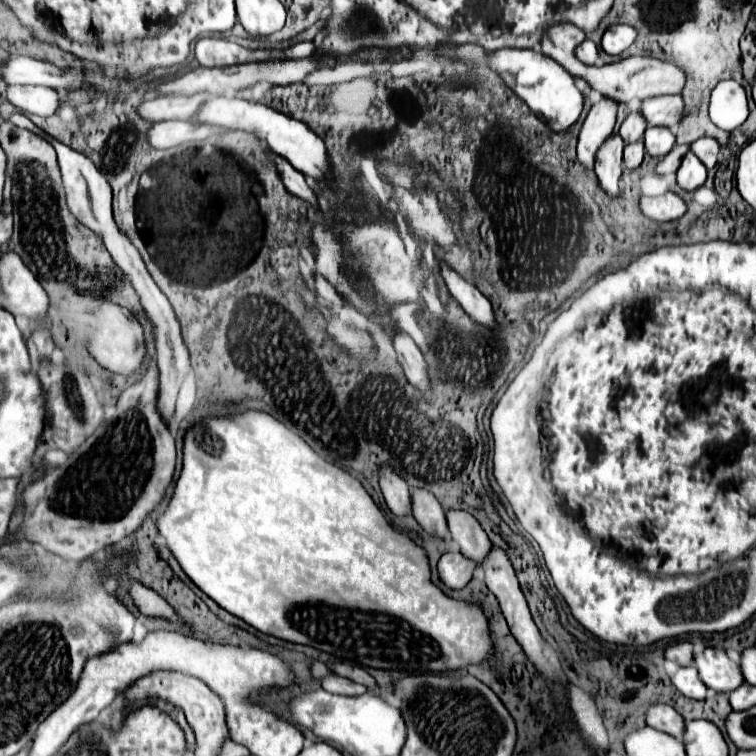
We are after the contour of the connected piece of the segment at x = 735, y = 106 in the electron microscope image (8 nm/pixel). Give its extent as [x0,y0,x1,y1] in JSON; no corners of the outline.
[709,79,749,131]

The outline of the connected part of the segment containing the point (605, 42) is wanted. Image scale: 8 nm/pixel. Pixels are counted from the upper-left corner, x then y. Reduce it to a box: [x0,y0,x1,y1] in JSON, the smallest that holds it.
[601,25,637,55]

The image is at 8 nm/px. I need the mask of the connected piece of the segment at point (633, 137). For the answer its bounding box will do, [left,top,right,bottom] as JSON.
[619,111,647,143]

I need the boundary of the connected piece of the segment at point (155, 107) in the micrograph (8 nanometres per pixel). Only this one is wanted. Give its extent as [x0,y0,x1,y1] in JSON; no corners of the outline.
[137,93,207,123]

